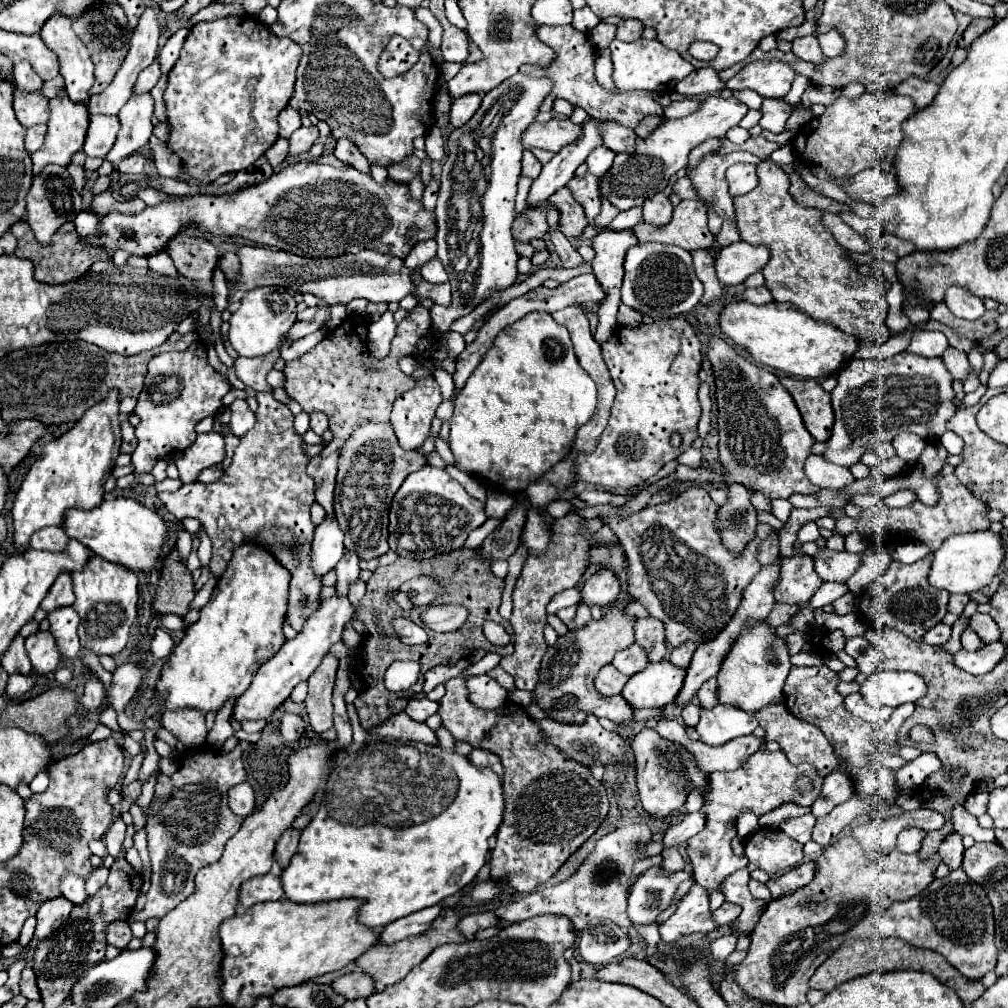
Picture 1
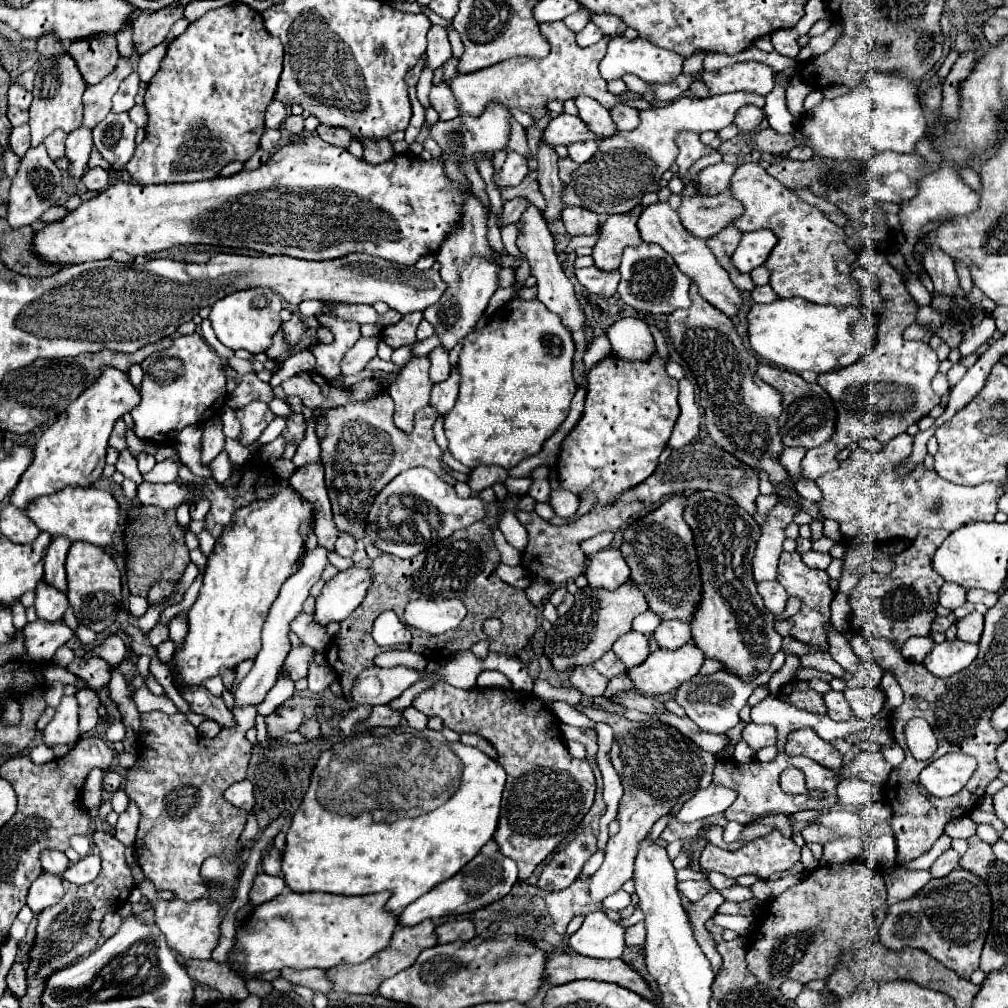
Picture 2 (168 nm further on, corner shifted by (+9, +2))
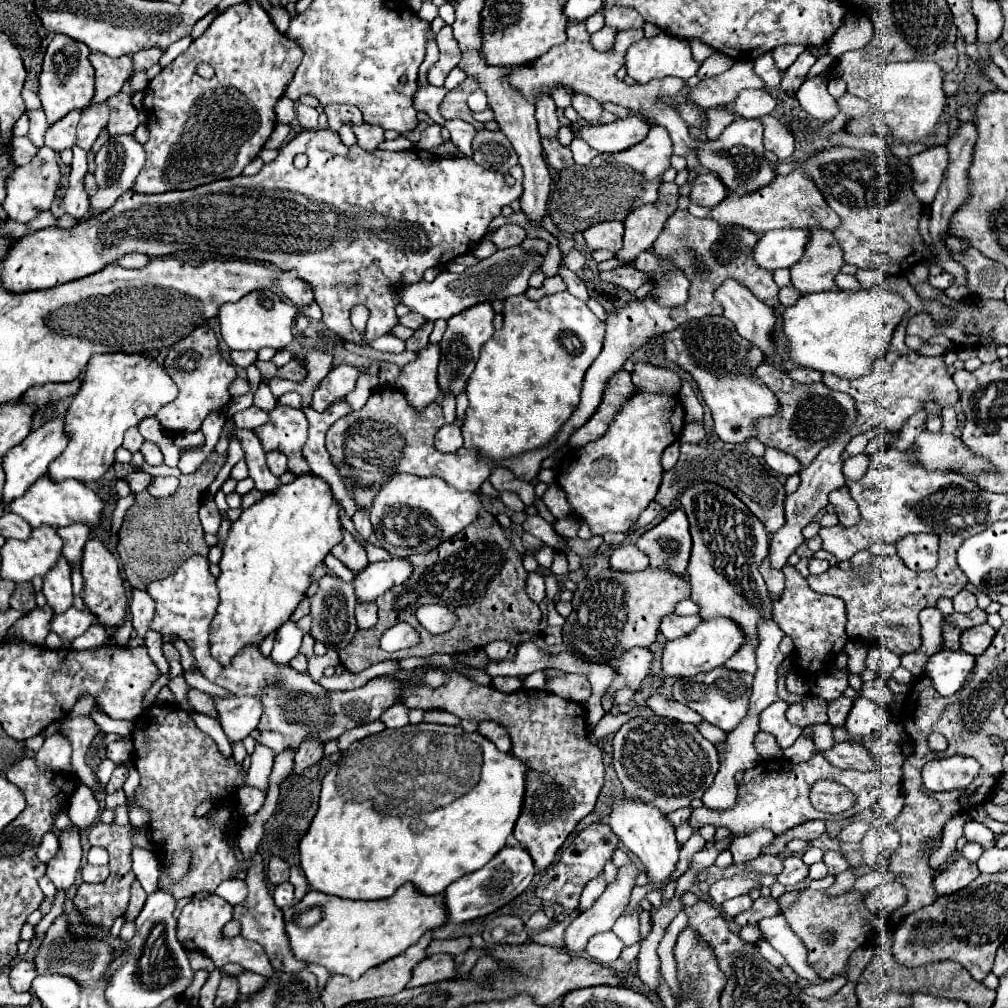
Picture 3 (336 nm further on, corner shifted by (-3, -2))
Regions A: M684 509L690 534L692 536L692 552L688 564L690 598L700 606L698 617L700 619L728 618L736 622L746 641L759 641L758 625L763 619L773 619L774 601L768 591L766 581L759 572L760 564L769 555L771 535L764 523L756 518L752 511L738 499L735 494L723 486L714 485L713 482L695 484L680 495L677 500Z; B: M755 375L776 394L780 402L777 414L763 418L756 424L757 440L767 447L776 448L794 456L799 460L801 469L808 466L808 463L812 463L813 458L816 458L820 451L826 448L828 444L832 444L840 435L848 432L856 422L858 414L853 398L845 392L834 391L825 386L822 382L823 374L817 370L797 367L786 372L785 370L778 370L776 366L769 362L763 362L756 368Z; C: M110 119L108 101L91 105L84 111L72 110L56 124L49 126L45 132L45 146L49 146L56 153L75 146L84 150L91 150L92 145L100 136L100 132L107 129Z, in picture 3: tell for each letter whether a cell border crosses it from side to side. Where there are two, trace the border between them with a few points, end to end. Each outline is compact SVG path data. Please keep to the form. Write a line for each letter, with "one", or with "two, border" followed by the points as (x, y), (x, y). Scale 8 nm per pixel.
A: one
B: two, border (789, 372), (794, 379), (801, 382), (821, 382)
C: two, border (82, 111), (76, 127), (77, 144)

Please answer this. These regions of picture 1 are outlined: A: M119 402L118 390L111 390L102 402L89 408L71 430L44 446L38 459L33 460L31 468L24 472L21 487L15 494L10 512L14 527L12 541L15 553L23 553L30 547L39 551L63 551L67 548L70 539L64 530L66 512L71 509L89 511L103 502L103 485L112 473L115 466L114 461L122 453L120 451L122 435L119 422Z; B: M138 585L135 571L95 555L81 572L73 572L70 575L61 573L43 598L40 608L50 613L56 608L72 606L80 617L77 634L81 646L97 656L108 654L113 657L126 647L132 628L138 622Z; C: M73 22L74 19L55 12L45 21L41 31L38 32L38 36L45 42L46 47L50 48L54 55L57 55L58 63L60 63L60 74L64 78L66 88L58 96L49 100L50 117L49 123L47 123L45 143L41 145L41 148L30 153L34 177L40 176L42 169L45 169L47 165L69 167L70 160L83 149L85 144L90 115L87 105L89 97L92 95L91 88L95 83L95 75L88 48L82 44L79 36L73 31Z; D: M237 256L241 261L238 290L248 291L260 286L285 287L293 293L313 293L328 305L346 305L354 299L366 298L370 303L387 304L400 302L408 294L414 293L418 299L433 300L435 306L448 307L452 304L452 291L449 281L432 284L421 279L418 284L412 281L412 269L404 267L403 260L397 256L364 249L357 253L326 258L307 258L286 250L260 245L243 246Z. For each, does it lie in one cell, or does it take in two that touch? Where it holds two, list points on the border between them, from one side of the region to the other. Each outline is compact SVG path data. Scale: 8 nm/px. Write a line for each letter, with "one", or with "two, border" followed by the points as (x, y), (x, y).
A: two, border (63, 527), (60, 525), (41, 527), (29, 537), (29, 547)
B: two, border (70, 575), (75, 596), (73, 606)
C: two, border (65, 90), (66, 95), (71, 100), (86, 105)
D: one

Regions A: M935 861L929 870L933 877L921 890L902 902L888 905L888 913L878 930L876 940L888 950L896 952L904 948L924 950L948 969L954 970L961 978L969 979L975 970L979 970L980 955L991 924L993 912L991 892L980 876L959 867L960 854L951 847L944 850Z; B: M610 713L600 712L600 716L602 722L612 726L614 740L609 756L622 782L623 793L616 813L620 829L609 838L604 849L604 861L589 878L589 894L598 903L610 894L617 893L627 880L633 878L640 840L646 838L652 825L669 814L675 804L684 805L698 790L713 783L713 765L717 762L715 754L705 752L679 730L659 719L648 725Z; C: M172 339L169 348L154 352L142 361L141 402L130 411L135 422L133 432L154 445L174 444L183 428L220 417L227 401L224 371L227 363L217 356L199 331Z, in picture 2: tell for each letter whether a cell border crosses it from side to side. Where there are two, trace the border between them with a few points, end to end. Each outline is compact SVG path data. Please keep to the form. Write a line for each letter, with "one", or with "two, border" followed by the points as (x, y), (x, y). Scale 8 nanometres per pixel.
A: two, border (958, 867), (942, 877), (932, 877)
B: one
C: one

